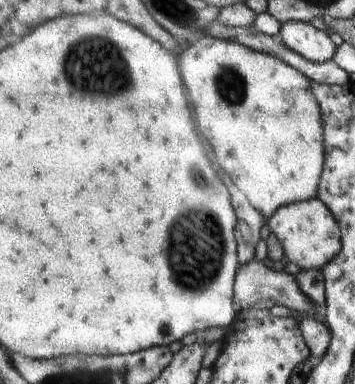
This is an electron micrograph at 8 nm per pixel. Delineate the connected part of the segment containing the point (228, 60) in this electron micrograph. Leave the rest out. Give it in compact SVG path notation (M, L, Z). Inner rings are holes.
M202 36L199 41L191 43L185 47L182 54L182 62L179 63L186 82L190 96L194 100L196 115L198 116L199 126L202 132L208 138L208 143L218 160L222 162L222 166L227 172L230 172L231 178L236 181L240 190L250 198L252 204L269 220L283 208L284 205L291 205L295 202L302 202L318 198L320 194L320 183L326 168L326 132L324 114L322 114L322 106L316 98L315 91L312 90L312 79L310 79L303 71L298 70L295 66L290 66L284 60L276 58L274 54L266 54L253 48L248 48L240 42L232 42L232 40L221 39L220 37Z

